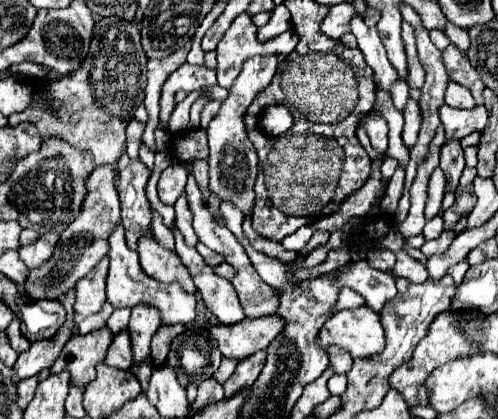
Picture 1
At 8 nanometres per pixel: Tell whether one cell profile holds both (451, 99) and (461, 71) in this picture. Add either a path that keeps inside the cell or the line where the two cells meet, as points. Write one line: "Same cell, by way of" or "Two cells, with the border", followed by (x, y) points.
Two cells, with the border (450, 80), (460, 83), (463, 87), (467, 87), (473, 94), (476, 106)

